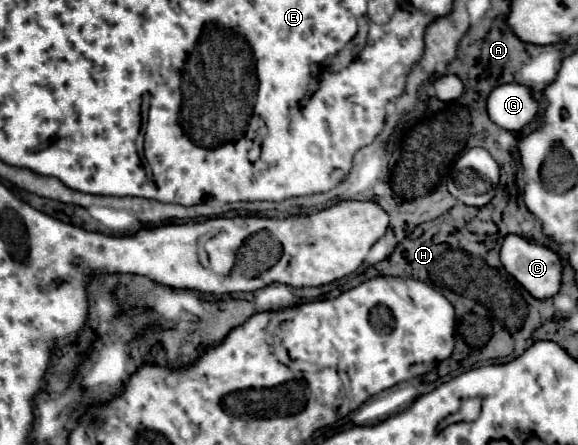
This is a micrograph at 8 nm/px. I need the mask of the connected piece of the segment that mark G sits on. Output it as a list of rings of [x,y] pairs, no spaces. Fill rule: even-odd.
[[[520,83],[500,85],[488,95],[490,119],[508,131],[524,129],[538,117],[538,111],[540,101],[534,97],[530,87]]]

